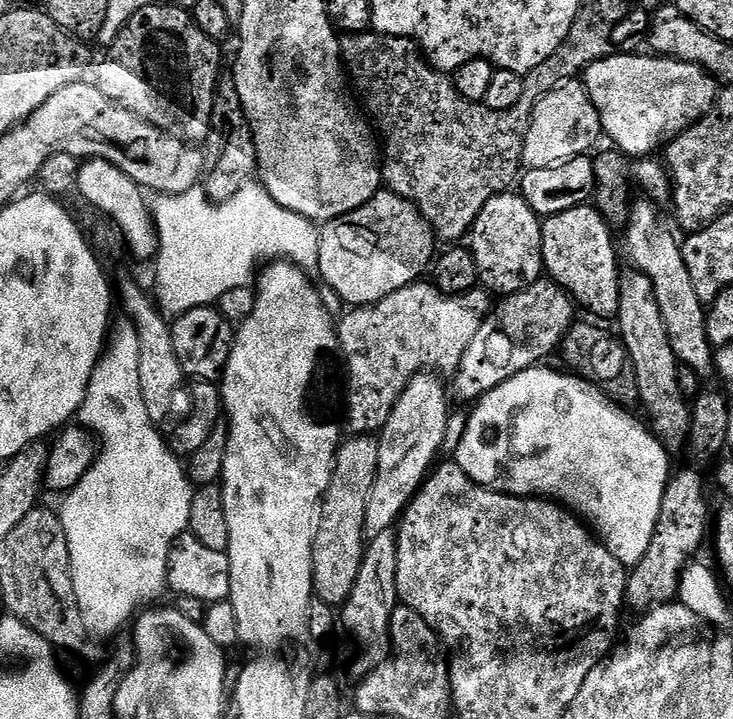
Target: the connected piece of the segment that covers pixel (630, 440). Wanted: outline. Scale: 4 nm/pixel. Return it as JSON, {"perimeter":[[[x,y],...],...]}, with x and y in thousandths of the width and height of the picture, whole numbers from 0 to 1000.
{"perimeter":[[[748,509],[719,512],[711,517],[689,522],[688,530],[681,537],[648,558],[645,567],[649,569],[637,574],[638,591],[630,604],[626,620],[619,626],[619,644],[644,666],[645,673],[655,673],[659,679],[689,684],[692,690],[752,693],[763,698],[768,705],[784,713],[793,725],[799,726],[801,733],[812,741],[819,755],[827,759],[827,765],[832,765],[832,771],[838,771],[838,776],[843,776],[843,782],[849,782],[853,791],[861,793],[870,782],[876,782],[881,765],[887,765],[889,758],[892,737],[898,732],[898,720],[903,709],[903,693],[909,687],[909,676],[914,666],[914,655],[911,656],[914,630],[877,583],[876,586],[866,584],[857,574],[861,572],[855,566],[839,562],[821,541],[809,537],[804,529],[798,529],[790,520],[776,520],[774,516],[769,516],[771,519],[757,517],[753,512],[742,510]]]}

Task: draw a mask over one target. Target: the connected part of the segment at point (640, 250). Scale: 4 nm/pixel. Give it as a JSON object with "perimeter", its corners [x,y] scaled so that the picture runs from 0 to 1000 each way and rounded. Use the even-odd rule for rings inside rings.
{"perimeter":[[[877,277],[864,289],[861,285],[855,296],[857,318],[851,323],[851,345],[862,360],[862,370],[887,387],[892,398],[892,412],[898,414],[898,428],[903,431],[903,448],[909,448],[909,465],[924,501],[947,522],[966,523],[974,517],[974,480],[966,469],[966,434],[956,402],[955,406],[950,402],[950,389],[933,363],[926,337],[900,307],[900,295],[895,291],[899,288],[888,277]]]}

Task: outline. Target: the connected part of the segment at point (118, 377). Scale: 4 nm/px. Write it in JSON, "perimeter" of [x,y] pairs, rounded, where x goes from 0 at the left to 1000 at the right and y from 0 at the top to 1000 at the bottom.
{"perimeter":[[[165,445],[164,458],[151,463],[131,506],[106,574],[108,588],[131,608],[135,629],[128,648],[123,648],[112,670],[86,691],[87,712],[80,713],[90,737],[101,826],[109,841],[112,865],[116,875],[131,885],[153,883],[187,855],[186,846],[206,841],[213,837],[206,834],[226,823],[229,772],[235,755],[258,739],[265,683],[252,641],[235,627],[226,606],[218,602],[222,599],[209,590],[199,559],[194,559],[194,531],[188,531],[188,459],[179,445]]]}

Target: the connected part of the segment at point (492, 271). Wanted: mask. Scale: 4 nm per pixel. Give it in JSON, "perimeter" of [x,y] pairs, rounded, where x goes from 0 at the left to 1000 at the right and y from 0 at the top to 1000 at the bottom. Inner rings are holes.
{"perimeter":[[[694,264],[668,275],[668,281],[658,287],[641,324],[641,349],[652,370],[655,395],[671,409],[697,409],[718,403],[718,398],[738,389],[744,382],[741,330],[738,302],[714,273]]]}

